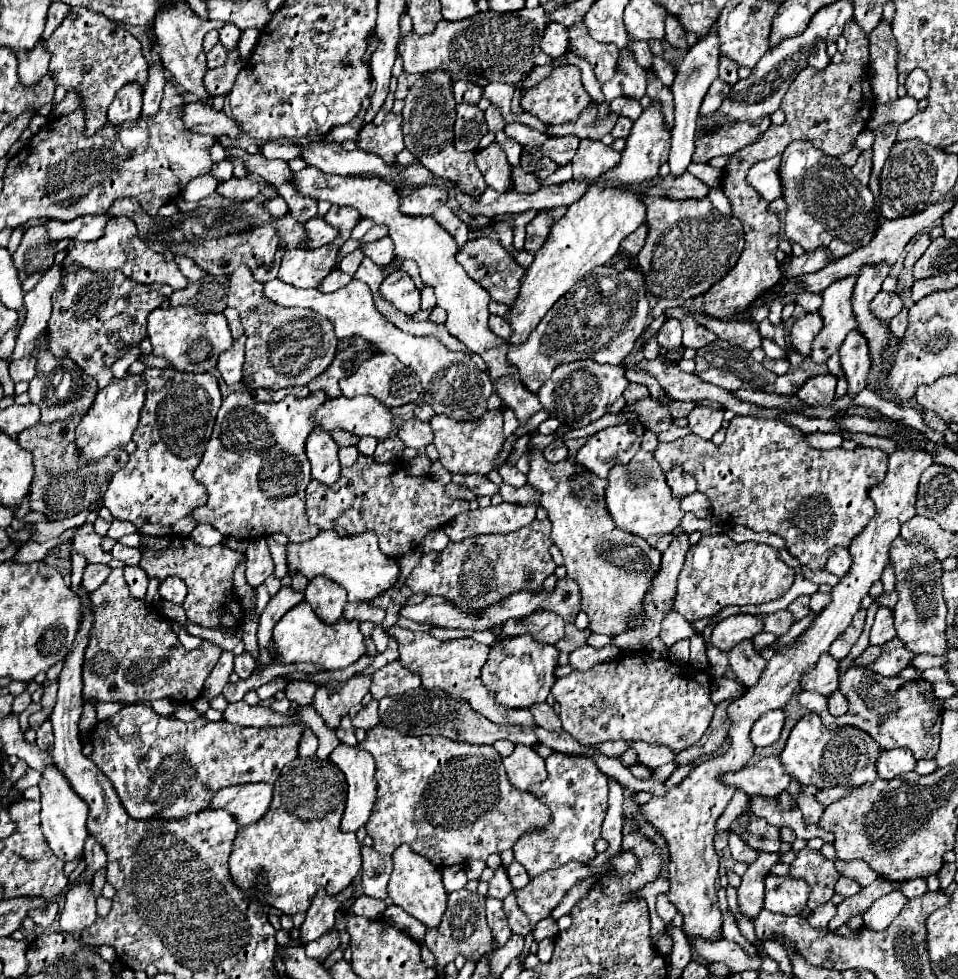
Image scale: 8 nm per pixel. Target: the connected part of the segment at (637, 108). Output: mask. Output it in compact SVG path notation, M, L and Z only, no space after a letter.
M617 97L611 103L611 113L619 113L624 117L629 117L631 121L635 121L635 117L639 117L639 113L643 111L641 103L637 99L627 99L627 97Z

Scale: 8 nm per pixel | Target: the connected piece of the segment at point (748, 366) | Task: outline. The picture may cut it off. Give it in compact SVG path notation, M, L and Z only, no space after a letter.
M715 339L713 343L697 349L695 355L695 375L705 381L713 383L717 387L723 387L727 391L737 391L737 389L765 389L771 393L783 393L783 395L795 395L797 389L809 379L809 375L803 369L793 369L785 375L775 375L767 369L763 369L761 363L755 363L747 351L741 347L735 347L723 339Z

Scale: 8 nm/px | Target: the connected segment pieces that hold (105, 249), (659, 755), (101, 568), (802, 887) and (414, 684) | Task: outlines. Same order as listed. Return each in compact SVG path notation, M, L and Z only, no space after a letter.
M113 217L107 225L105 225L105 235L95 239L95 241L71 241L67 247L67 255L61 263L61 267L65 271L71 271L75 267L85 267L93 273L99 271L121 271L125 277L137 281L137 283L165 283L173 289L183 289L187 287L189 279L183 277L183 273L179 271L175 261L165 261L163 255L153 253L137 235L137 227L133 223L133 219L129 217Z
M631 741L629 743L629 749L633 749L637 753L637 761L641 765L663 765L663 763L669 763L673 761L675 753L671 753L667 747L661 747L661 745L645 745L643 741Z
M87 565L83 571L83 587L89 593L95 591L99 585L103 585L103 581L107 579L109 573L111 573L111 569L107 565Z
M765 877L765 909L781 915L799 915L807 905L807 883L791 877Z
M397 659L373 673L371 695L373 699L379 701L383 697L395 697L409 689L419 689L419 687L421 687L421 677Z

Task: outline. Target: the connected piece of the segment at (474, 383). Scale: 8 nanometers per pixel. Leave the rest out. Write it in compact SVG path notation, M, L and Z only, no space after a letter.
M279 279L263 283L263 295L281 307L309 307L315 313L327 317L339 339L343 337L363 337L375 345L381 353L395 355L403 365L411 367L425 389L425 401L435 413L443 413L455 421L477 421L487 411L487 399L493 393L493 385L485 371L481 371L467 353L453 353L435 337L413 337L389 323L375 307L373 293L367 283L351 281L347 287L335 293L321 293L317 289L297 289Z

